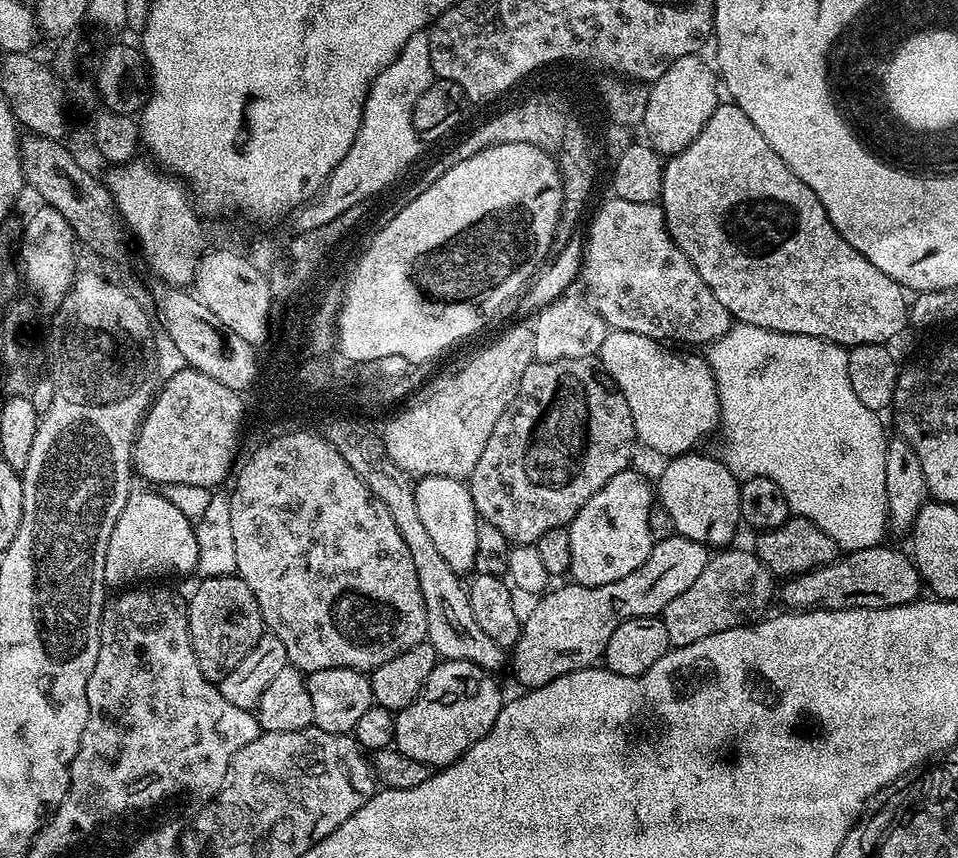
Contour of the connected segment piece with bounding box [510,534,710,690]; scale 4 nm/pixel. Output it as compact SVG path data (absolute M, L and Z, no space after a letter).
M677 534L655 541L642 566L626 574L626 578L593 588L567 582L561 588L544 592L535 601L532 613L523 617L520 637L510 652L510 668L512 664L517 682L531 690L567 672L593 667L603 657L610 634L624 620L632 616L660 616L678 594L694 586L709 559L709 545Z

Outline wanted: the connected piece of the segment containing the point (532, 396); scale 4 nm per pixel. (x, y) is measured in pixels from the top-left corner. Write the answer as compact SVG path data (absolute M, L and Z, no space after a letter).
M587 356L581 360L566 358L565 360L555 360L549 364L534 362L530 366L526 366L526 374L522 374L522 382L518 382L518 390L508 404L508 409L498 418L498 422L490 434L490 442L486 442L486 450L482 450L482 458L478 458L478 466L474 466L467 486L479 519L485 525L487 525L486 523L493 524L502 535L512 539L513 545L535 545L536 540L542 538L542 534L555 528L571 525L571 520L575 521L579 517L586 502L590 502L592 496L599 494L602 486L606 486L606 482L610 482L610 478L614 478L614 474L625 471L631 465L628 463L632 460L632 451L635 448L638 448L638 441L634 418L631 417L626 398L623 397L619 387L608 376L608 373L601 368L599 359Z

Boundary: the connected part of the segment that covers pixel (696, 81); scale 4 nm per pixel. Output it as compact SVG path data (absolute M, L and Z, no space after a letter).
M697 54L678 58L662 78L658 78L649 87L649 98L646 102L645 118L642 123L647 143L653 152L664 158L671 158L690 146L694 138L706 126L714 110L722 103L722 92L718 87L718 76L713 65Z

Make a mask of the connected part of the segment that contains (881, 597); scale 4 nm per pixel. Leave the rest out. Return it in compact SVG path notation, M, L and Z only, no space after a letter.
M877 546L841 555L833 564L824 564L785 579L779 585L778 600L788 610L814 608L889 608L909 604L922 592L920 572L907 551Z

